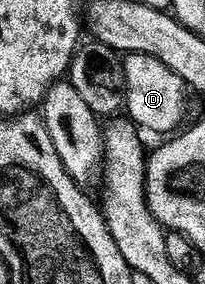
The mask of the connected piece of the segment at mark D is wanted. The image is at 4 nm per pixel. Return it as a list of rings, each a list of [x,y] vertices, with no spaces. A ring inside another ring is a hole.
[[[144,53],[126,54],[121,61],[121,85],[127,88],[123,93],[127,100],[126,116],[140,130],[148,129],[151,133],[171,135],[184,124],[183,112],[187,109],[188,90],[183,80],[173,71],[169,71],[169,67],[161,63],[161,59],[153,59],[153,55]]]

